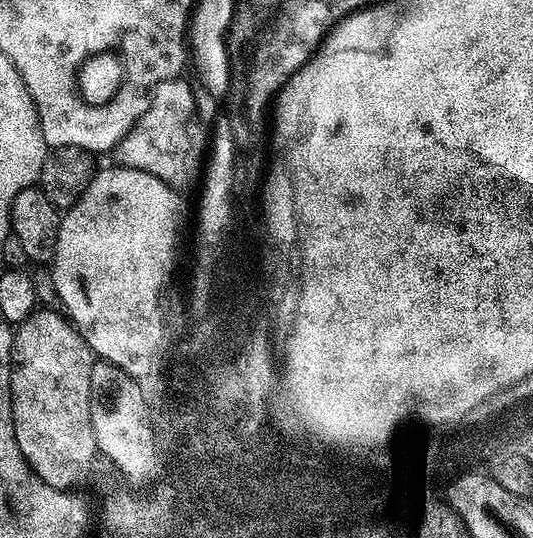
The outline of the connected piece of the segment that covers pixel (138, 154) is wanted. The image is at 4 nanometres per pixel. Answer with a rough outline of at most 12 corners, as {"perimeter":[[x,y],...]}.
{"perimeter":[[172,78],[119,140],[116,165],[196,187],[207,157],[197,98]]}

